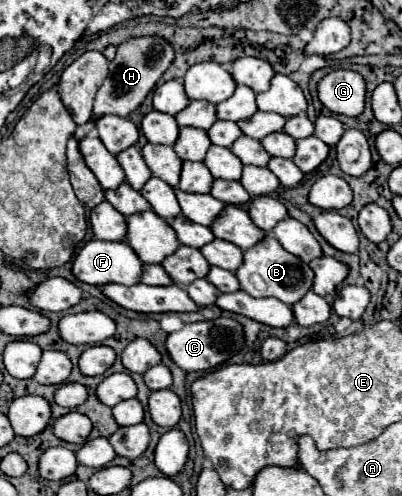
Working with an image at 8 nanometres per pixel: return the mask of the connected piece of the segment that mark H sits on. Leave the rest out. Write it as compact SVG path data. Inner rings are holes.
M155 35L131 37L131 39L123 41L117 47L115 59L109 61L109 75L97 91L93 115L101 117L107 113L113 113L119 117L127 117L131 111L135 111L143 103L147 93L155 87L155 83L161 79L161 75L173 63L173 57L175 57L173 45L161 37L155 37Z

